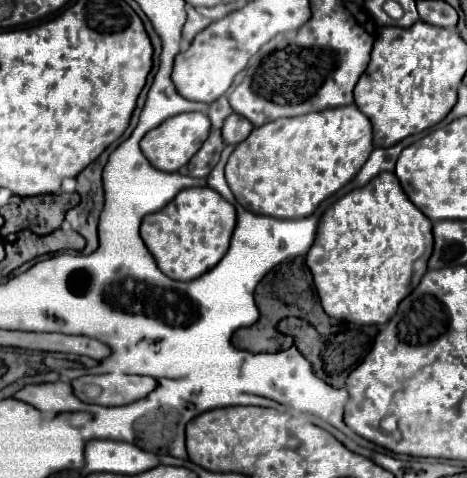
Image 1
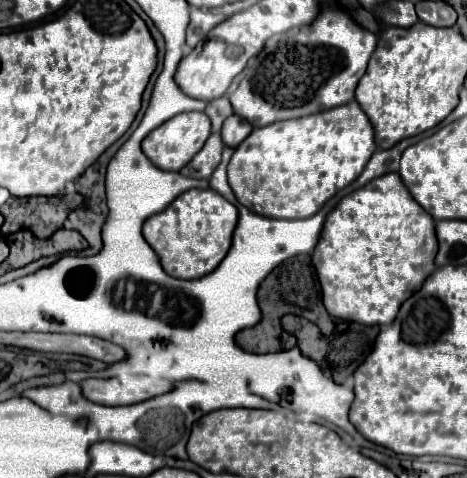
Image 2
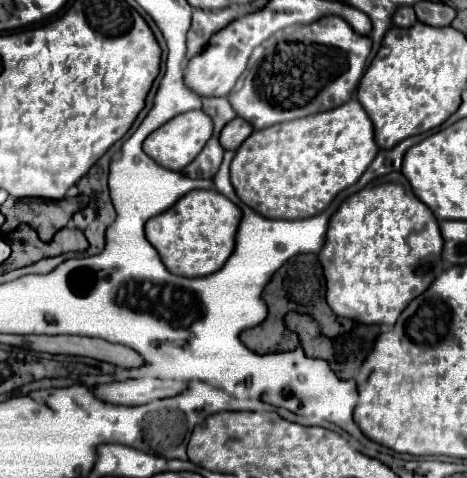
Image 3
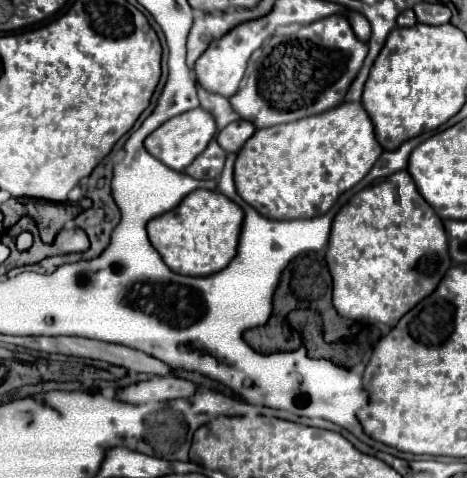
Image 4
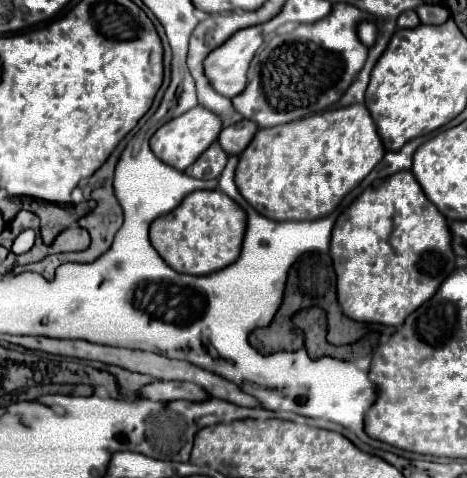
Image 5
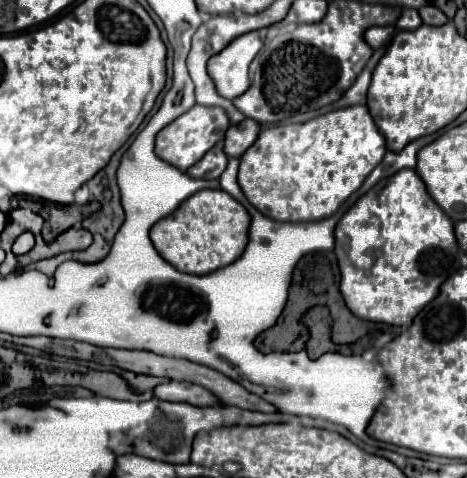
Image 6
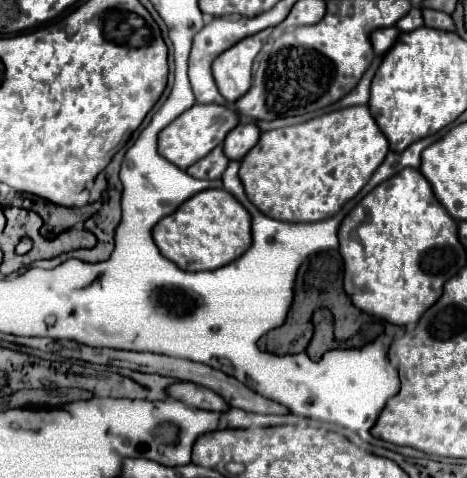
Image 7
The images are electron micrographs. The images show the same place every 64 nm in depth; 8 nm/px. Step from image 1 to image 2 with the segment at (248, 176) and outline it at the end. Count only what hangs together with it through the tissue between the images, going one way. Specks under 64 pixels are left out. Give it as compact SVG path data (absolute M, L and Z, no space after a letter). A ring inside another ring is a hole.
M354 100L318 114L252 130L232 154L228 182L238 202L256 214L268 218L310 218L338 190L362 174L374 152L374 128Z

